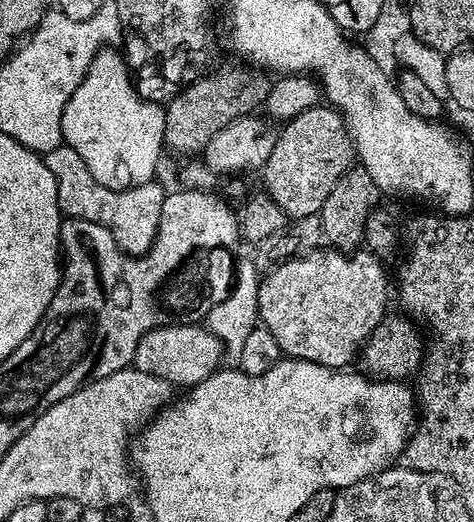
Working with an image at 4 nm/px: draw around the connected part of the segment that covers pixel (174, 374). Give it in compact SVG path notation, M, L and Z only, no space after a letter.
M203 324L164 325L161 329L151 329L146 335L142 335L136 348L134 368L164 379L173 387L191 387L221 368L220 357L224 356L224 346L219 338Z

